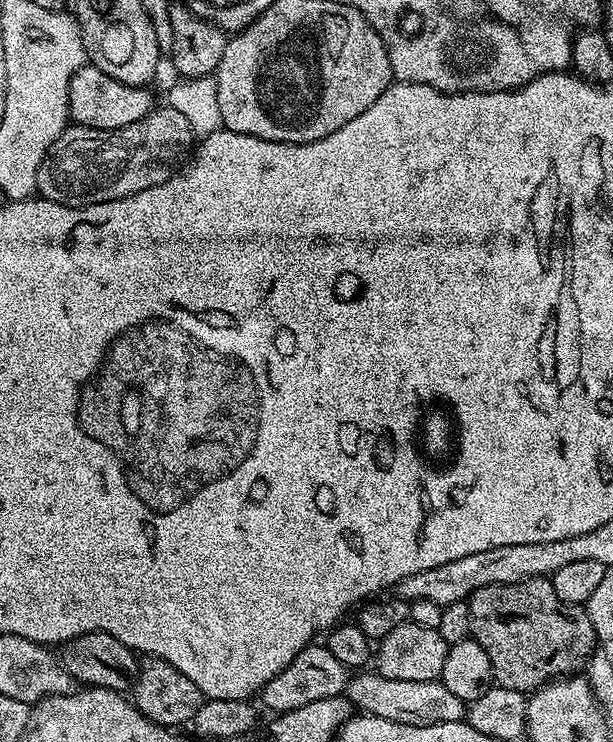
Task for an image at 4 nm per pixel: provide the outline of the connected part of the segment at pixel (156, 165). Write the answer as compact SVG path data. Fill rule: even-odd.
M167 106L153 107L152 112L146 114L146 118L130 126L122 126L118 130L69 126L56 139L54 146L50 146L48 153L40 159L36 191L45 200L65 204L71 208L126 198L130 194L138 194L142 190L150 190L150 186L166 182L189 159L193 148L194 137L185 116Z

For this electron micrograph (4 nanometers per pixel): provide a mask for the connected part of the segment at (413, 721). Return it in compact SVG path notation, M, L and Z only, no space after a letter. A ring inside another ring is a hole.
M364 670L349 679L346 695L353 709L361 713L410 726L434 726L442 722L458 722L464 720L466 716L465 701L460 700L455 694L450 694L450 690L446 690L446 686L439 680L398 682L398 678L386 678L375 670Z

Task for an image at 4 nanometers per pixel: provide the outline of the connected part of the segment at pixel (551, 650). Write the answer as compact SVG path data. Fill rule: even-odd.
M535 576L517 584L486 586L468 597L466 603L471 639L480 643L486 654L490 654L492 679L499 687L531 694L557 678L583 673L596 651L596 631L587 611L581 605L562 602L558 594L554 594L551 579Z

